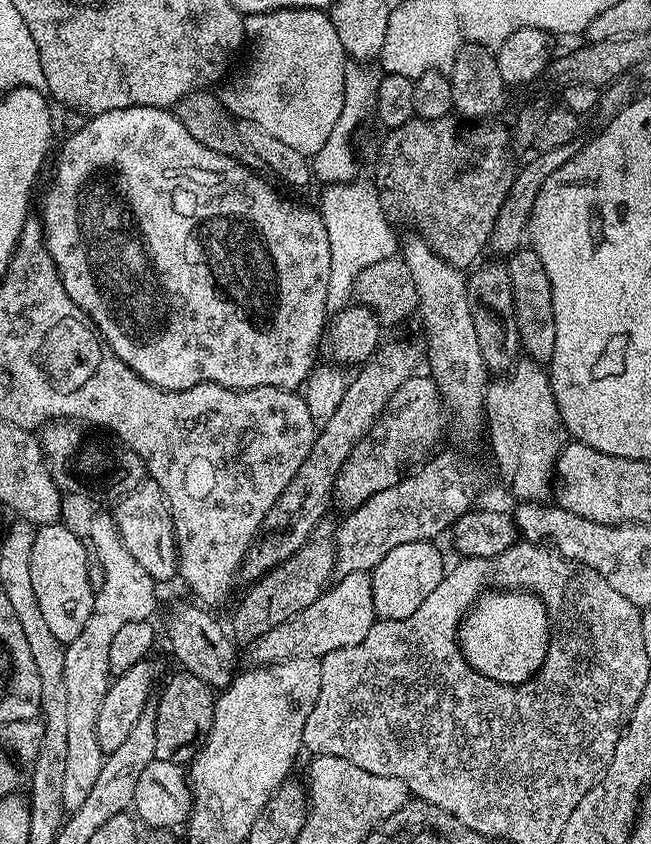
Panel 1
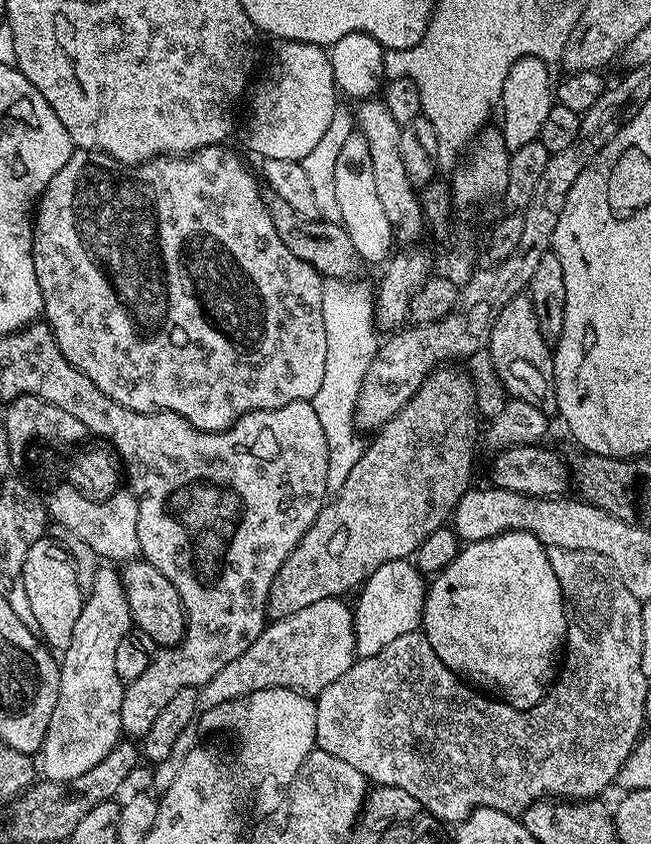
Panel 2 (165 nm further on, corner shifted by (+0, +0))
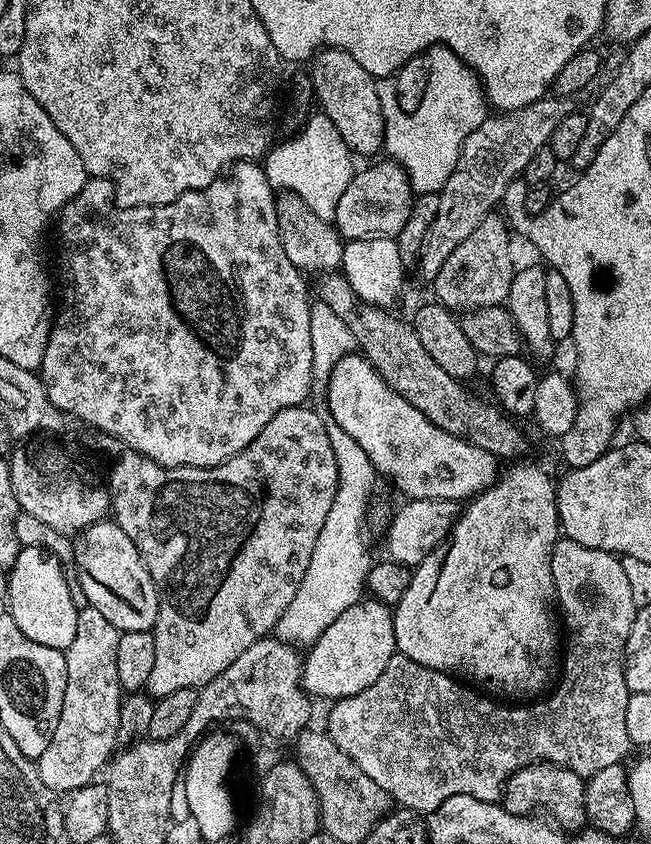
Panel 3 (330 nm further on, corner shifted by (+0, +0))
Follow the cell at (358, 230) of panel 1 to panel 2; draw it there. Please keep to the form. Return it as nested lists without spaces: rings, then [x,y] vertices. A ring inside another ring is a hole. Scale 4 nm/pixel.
[[[356,278],[325,279],[322,290],[322,327],[326,330],[326,370],[322,373],[322,387],[314,394],[312,405],[314,414],[318,414],[318,422],[322,422],[322,430],[326,433],[326,486],[329,493],[335,494],[342,490],[350,470],[354,470],[358,458],[366,447],[361,433],[356,426],[356,403],[362,386],[362,378],[366,378],[366,370],[376,356],[378,347],[378,329],[374,315],[374,292],[366,285],[359,284]]]

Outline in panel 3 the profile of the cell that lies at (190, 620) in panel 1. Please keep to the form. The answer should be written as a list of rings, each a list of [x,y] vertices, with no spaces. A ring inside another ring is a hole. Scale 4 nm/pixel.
[[[105,518],[96,524],[84,529],[75,537],[76,545],[76,573],[78,582],[82,582],[82,590],[88,599],[88,607],[98,610],[98,614],[106,617],[117,630],[122,632],[133,632],[142,630],[151,632],[156,627],[158,618],[158,590],[154,586],[154,578],[150,578],[150,570],[146,570],[144,559],[138,554],[138,546],[130,542],[126,530],[117,526],[115,519]]]

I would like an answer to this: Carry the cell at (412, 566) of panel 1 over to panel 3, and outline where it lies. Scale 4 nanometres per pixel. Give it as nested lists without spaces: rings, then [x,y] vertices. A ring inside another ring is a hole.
[[[361,598],[357,604],[350,606],[331,626],[326,626],[323,634],[307,649],[302,660],[302,683],[309,697],[321,696],[327,702],[335,702],[342,698],[350,698],[366,686],[374,686],[382,670],[386,670],[386,662],[397,655],[396,639],[394,638],[393,609],[375,598]]]

